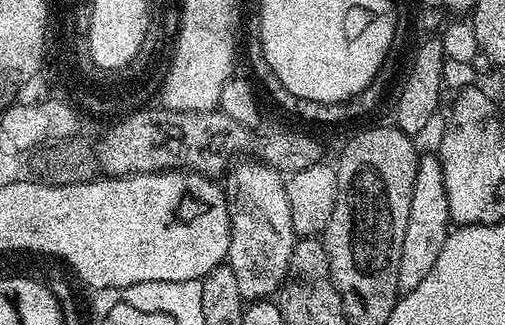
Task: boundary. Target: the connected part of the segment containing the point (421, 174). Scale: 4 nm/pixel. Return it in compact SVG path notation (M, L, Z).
M424 153L419 159L419 171L413 184L409 224L405 227L405 244L401 244L401 264L397 268L400 291L406 292L417 288L417 284L421 284L425 276L429 276L433 264L437 264L437 256L441 256L441 248L445 244L451 225L443 169L434 153Z

